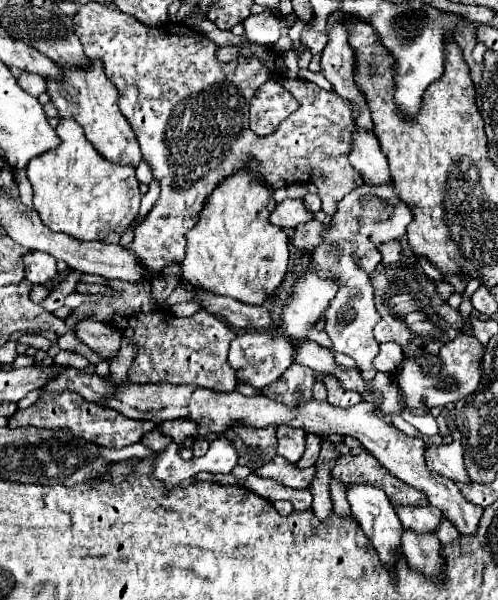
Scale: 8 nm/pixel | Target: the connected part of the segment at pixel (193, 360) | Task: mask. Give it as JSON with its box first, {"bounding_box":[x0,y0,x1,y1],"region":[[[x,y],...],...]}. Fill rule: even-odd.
{"bounding_box":[65,281,237,391],"region":[[[109,281],[109,285],[123,293],[119,299],[103,297],[101,305],[81,305],[65,321],[67,327],[73,327],[77,319],[91,317],[95,321],[115,325],[125,337],[137,343],[137,357],[129,369],[131,383],[171,383],[171,385],[197,385],[209,391],[233,391],[237,387],[235,371],[227,363],[229,343],[235,339],[235,333],[227,323],[207,315],[199,309],[191,317],[176,317],[167,311],[155,309],[151,301],[149,283],[125,283]]]}

